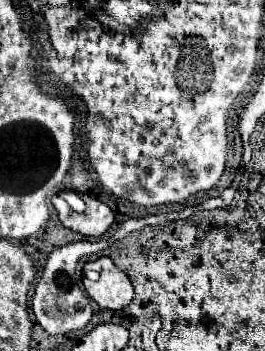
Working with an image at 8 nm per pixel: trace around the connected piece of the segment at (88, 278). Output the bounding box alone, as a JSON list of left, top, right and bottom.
[82,257,134,311]

